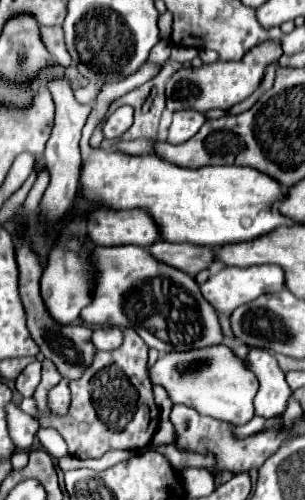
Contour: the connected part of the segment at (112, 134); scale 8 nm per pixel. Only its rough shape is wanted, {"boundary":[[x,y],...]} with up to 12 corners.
{"boundary":[[120,107],[106,119],[104,135],[120,139],[132,125],[132,107]]}

